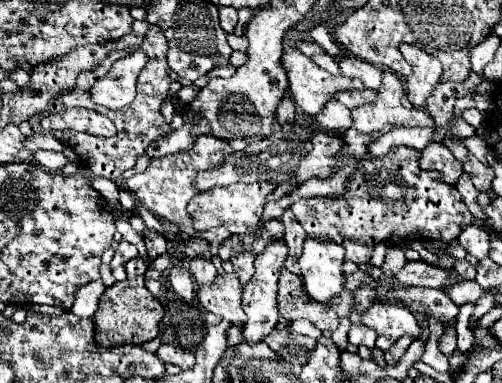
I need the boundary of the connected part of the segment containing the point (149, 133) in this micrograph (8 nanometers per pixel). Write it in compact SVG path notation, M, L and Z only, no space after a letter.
M150 25L140 49L148 55L148 63L138 75L134 101L118 111L106 113L114 121L118 133L110 139L98 139L98 137L88 137L88 135L74 135L72 139L66 139L66 145L70 145L76 151L80 163L84 163L90 169L92 177L104 177L104 179L116 181L126 169L132 169L136 165L136 159L144 153L144 149L150 143L154 143L160 137L166 137L172 131L172 125L160 113L160 105L168 97L170 83L176 81L178 75L170 69L170 65L166 61L168 43L166 43L162 29L158 29L158 25Z

